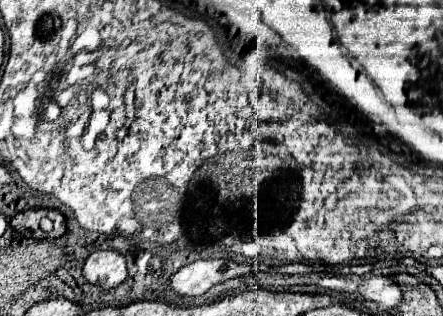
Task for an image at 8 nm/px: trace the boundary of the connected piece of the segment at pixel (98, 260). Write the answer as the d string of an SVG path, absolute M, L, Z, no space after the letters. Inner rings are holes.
M96 250L84 264L84 276L88 282L102 288L114 288L128 276L126 258L116 250Z

